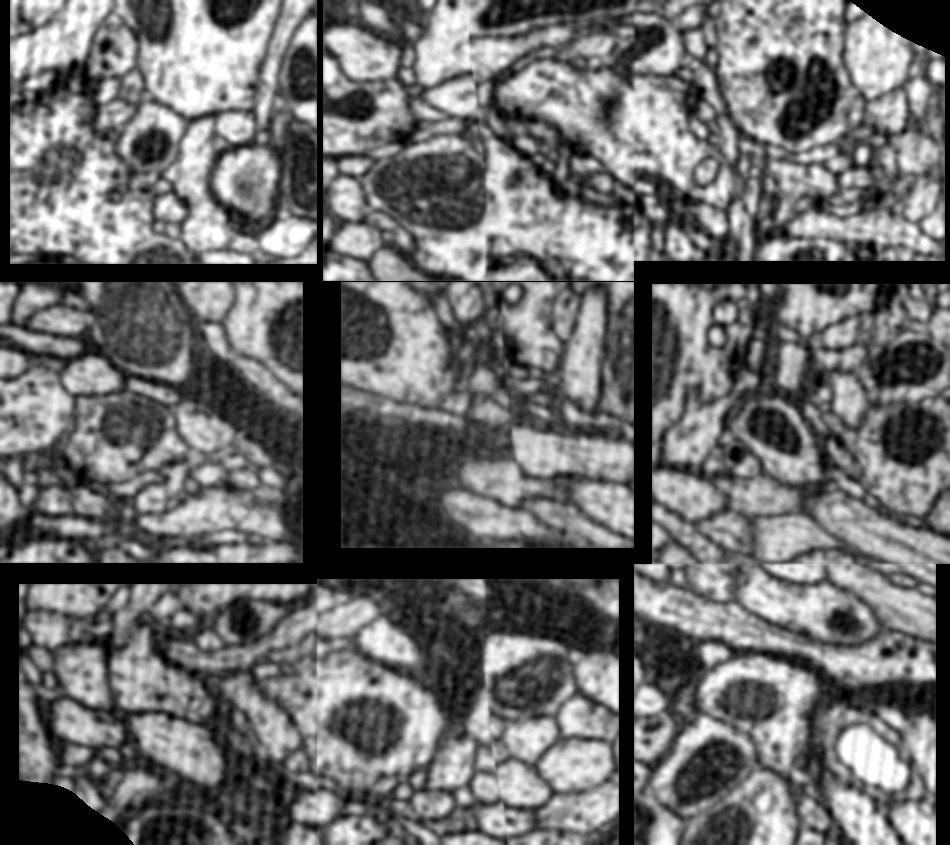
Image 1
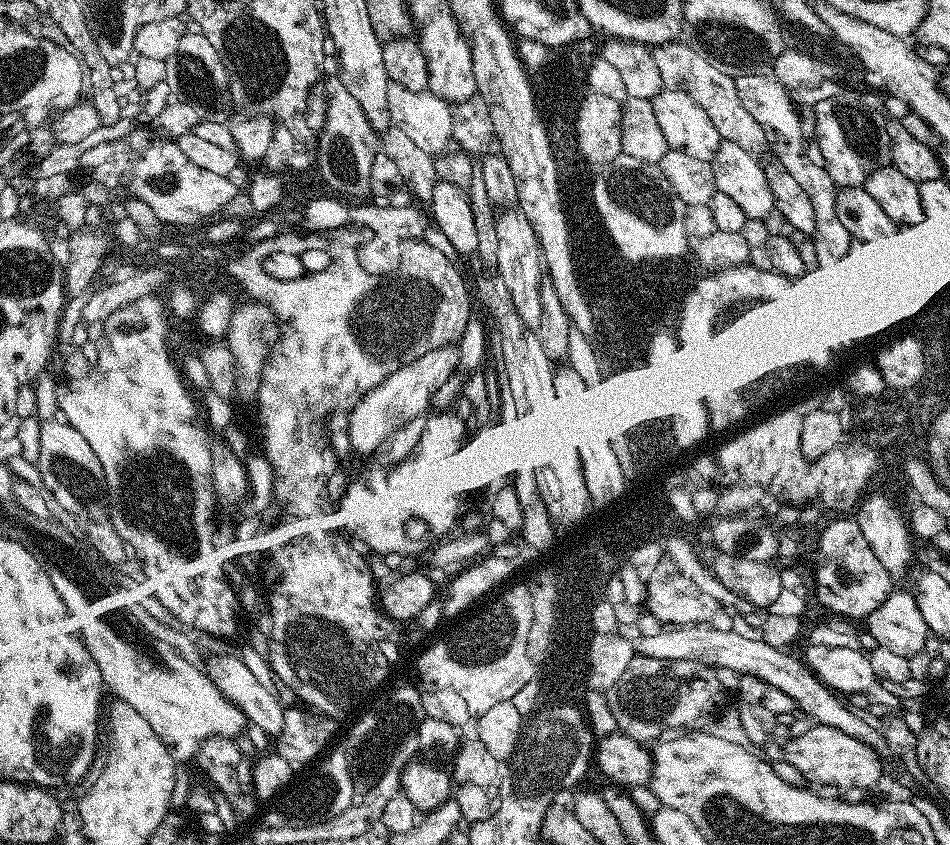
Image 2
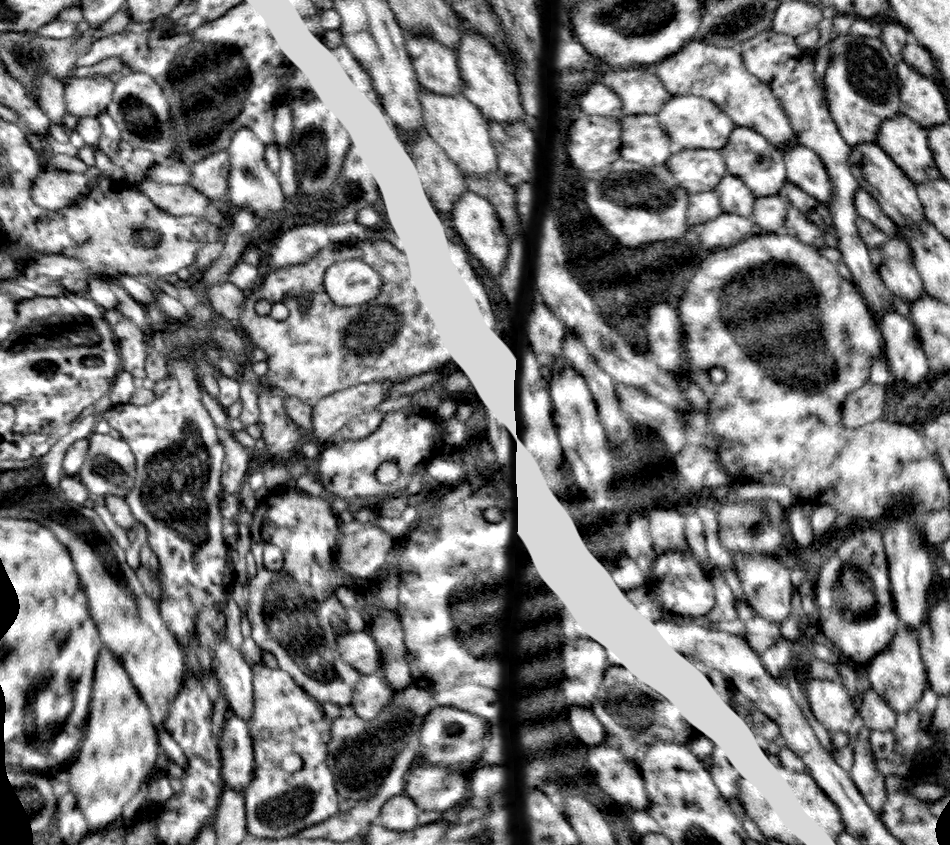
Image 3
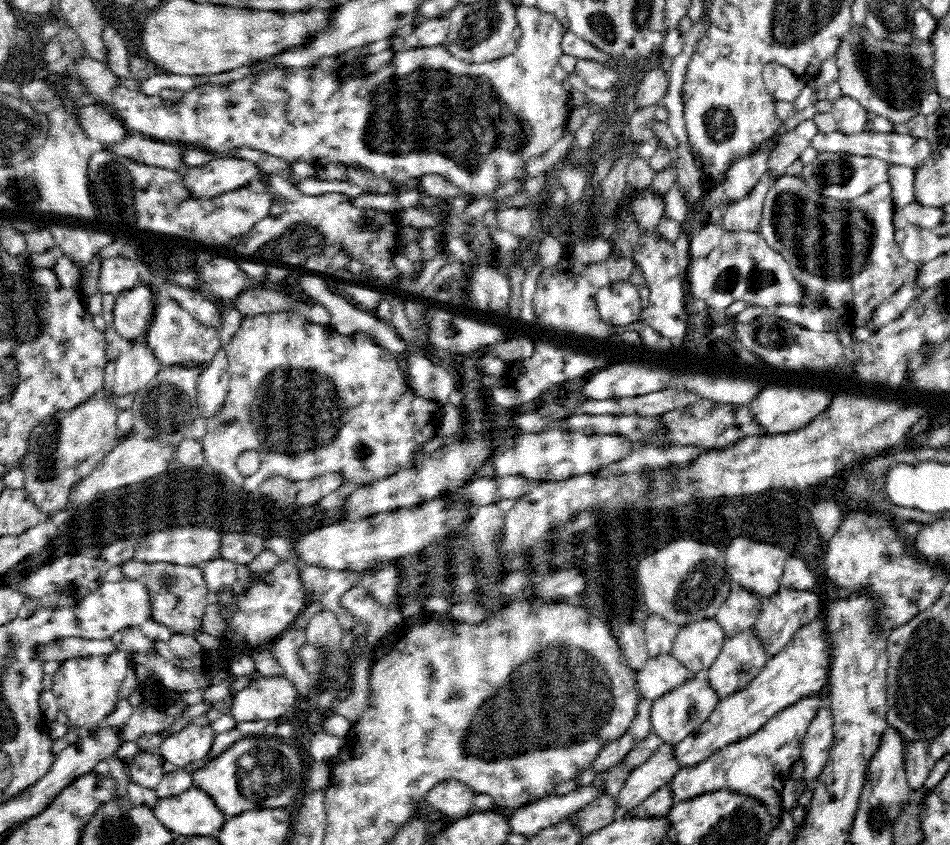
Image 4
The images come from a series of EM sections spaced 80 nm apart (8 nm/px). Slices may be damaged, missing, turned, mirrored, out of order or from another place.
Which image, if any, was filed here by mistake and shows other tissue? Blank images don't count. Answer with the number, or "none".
none

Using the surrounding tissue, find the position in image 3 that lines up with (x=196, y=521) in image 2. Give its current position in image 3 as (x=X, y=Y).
(x=204, y=496)

